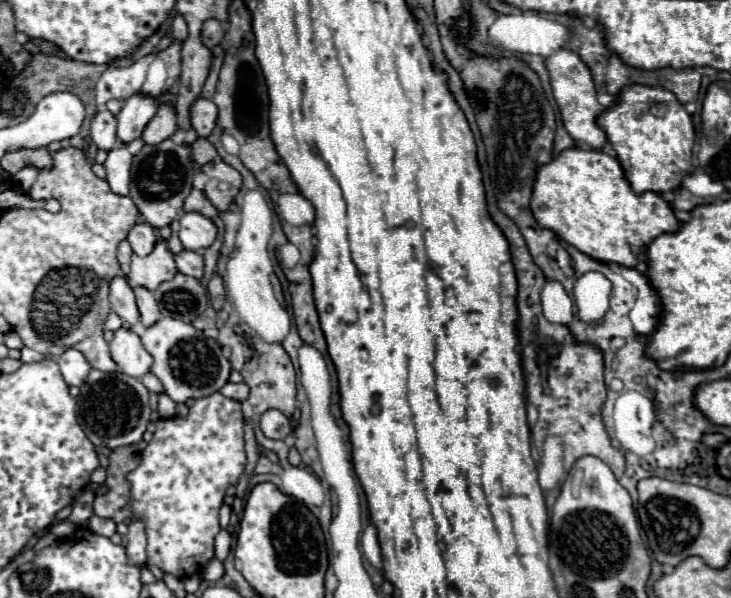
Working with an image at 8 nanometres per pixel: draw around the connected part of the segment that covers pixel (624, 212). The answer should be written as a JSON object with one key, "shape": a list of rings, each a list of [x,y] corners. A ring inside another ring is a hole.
{"shape":[[[567,148],[561,154],[557,154],[551,162],[537,166],[535,170],[535,182],[531,192],[531,212],[539,226],[553,230],[559,238],[575,246],[579,252],[603,260],[603,262],[617,262],[621,266],[633,268],[643,256],[645,246],[665,232],[675,232],[679,228],[679,220],[675,218],[675,212],[669,208],[669,204],[655,192],[635,194],[629,186],[629,182],[623,176],[623,170],[619,162],[601,152],[601,150],[587,150],[587,148]]]}

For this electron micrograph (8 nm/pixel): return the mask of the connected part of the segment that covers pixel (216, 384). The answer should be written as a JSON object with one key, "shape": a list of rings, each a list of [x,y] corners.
{"shape":[[[161,318],[159,322],[141,332],[141,340],[145,350],[153,356],[151,372],[163,382],[165,392],[175,402],[211,396],[229,382],[229,358],[223,354],[217,340],[207,338],[201,330],[193,328],[193,324],[175,318]]]}

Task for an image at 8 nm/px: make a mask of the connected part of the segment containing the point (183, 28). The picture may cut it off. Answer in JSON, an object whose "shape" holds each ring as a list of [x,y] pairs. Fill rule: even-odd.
{"shape":[[[177,14],[173,20],[171,20],[171,30],[173,30],[173,38],[183,42],[187,38],[187,24],[183,20],[181,14]]]}

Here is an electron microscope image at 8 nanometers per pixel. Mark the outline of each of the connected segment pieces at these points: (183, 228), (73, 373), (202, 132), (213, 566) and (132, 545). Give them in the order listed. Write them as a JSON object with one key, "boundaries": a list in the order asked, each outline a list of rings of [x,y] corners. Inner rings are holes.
{"boundaries":[[[[185,212],[179,218],[179,240],[185,250],[201,252],[217,238],[215,224],[199,212]]],[[[73,348],[63,352],[63,356],[57,358],[57,364],[63,374],[63,380],[69,386],[81,386],[81,382],[85,382],[85,374],[89,374],[89,370],[91,370],[85,356]]],[[[197,98],[191,108],[191,126],[195,128],[195,132],[203,138],[207,138],[213,128],[215,128],[215,120],[217,120],[217,106],[213,104],[213,100],[205,100],[205,98]]],[[[213,558],[213,560],[205,566],[205,580],[209,580],[209,582],[217,582],[223,574],[225,574],[223,564],[221,564],[217,558]]],[[[133,520],[129,524],[129,532],[127,532],[127,562],[133,566],[145,566],[147,554],[145,554],[145,526],[141,526],[141,522]]]]}

